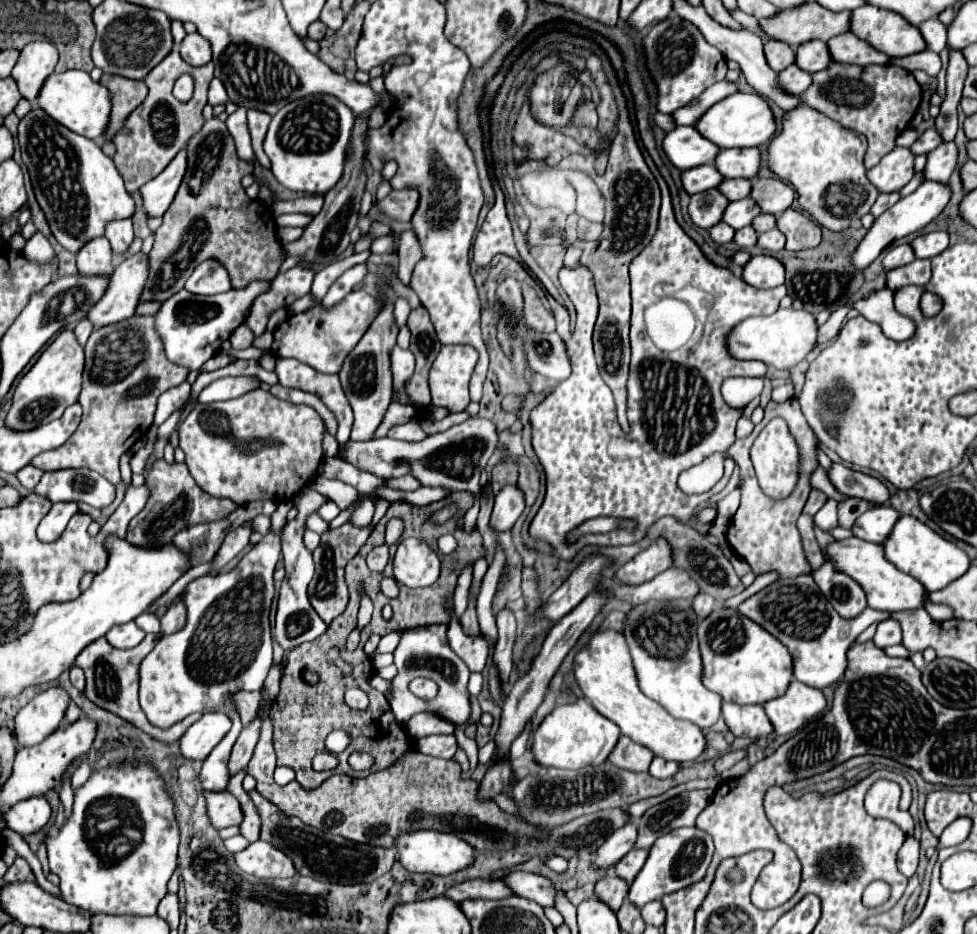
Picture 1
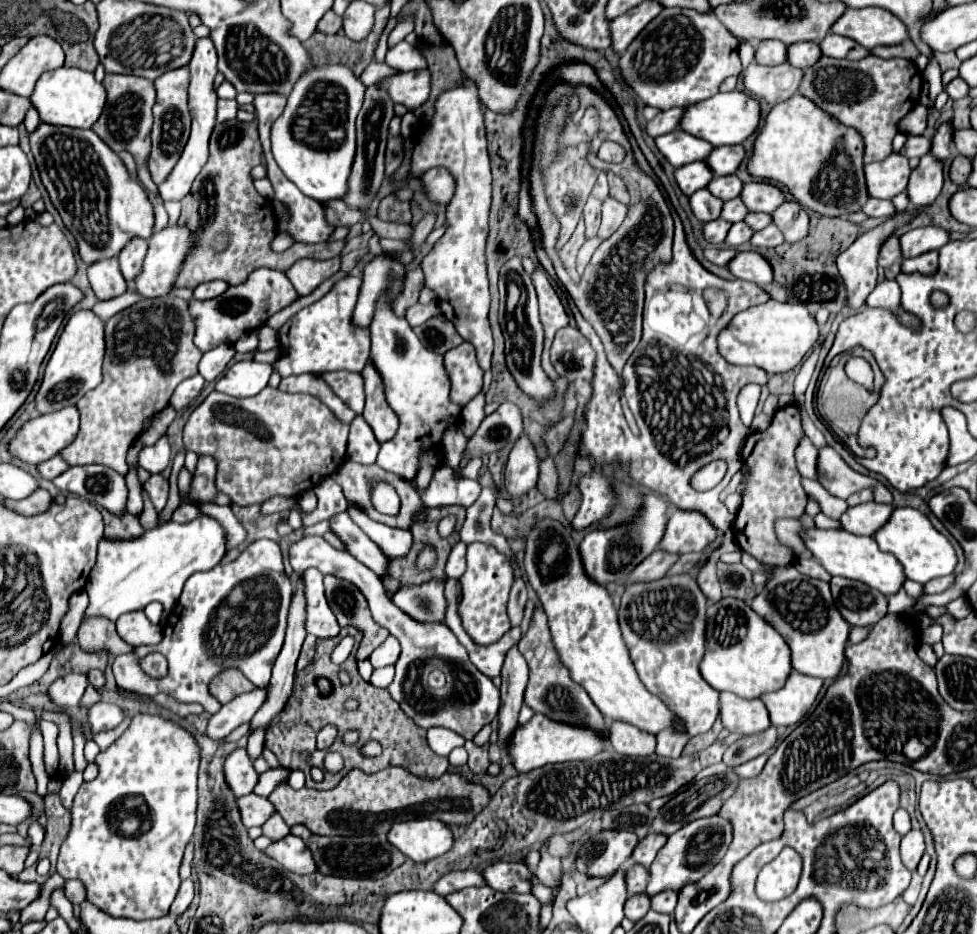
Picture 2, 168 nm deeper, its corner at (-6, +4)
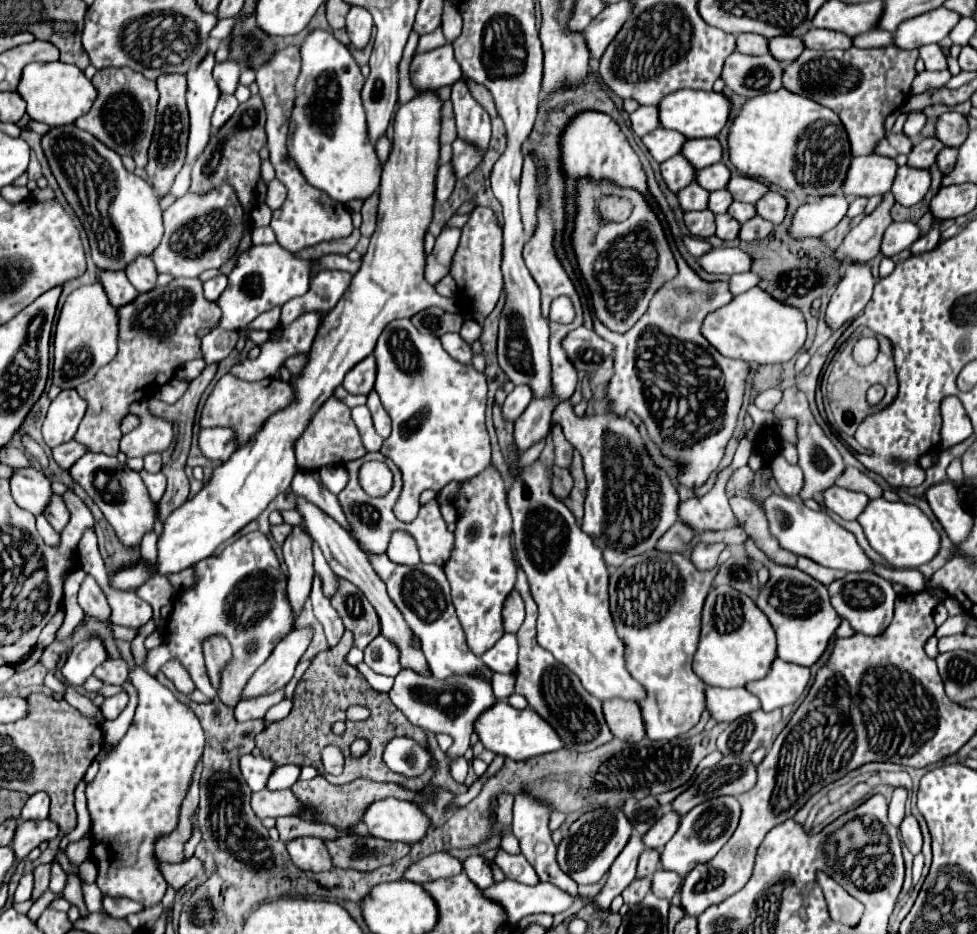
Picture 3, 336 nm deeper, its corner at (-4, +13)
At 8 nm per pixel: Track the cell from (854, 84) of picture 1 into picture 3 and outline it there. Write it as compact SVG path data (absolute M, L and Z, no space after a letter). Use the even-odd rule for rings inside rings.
M896 46L868 50L804 50L794 62L784 66L782 86L834 110L848 132L852 156L862 156L870 154L870 148L886 136L886 116L906 102L910 84L916 78L916 60L918 50L900 50Z

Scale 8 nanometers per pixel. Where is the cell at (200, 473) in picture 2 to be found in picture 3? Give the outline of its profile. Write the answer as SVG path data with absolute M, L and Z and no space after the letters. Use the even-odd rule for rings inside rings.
M202 428L200 432L200 450L210 460L226 460L236 450L236 434L232 428Z

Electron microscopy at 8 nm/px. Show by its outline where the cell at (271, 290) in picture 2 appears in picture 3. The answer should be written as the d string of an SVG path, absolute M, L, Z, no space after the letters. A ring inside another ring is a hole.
M278 242L252 246L238 256L238 264L228 274L226 292L216 302L222 308L222 320L218 328L240 330L246 328L256 316L268 312L274 306L282 306L288 300L306 294L308 280L314 260L296 258L292 252L284 250Z

